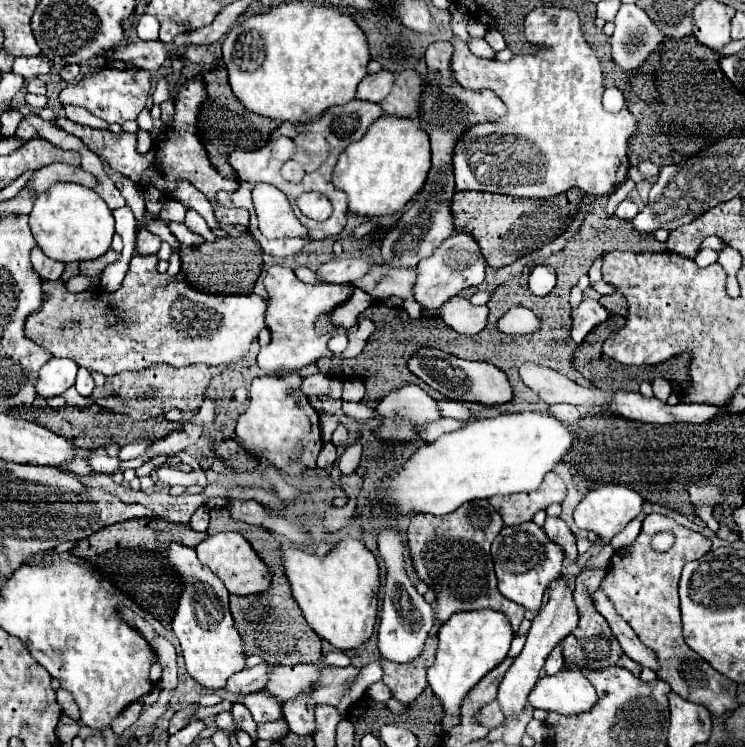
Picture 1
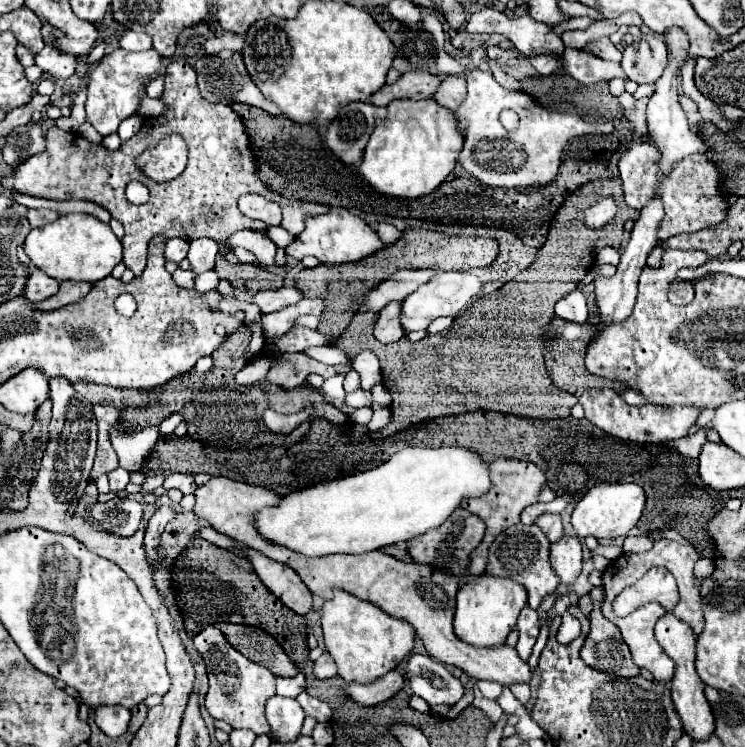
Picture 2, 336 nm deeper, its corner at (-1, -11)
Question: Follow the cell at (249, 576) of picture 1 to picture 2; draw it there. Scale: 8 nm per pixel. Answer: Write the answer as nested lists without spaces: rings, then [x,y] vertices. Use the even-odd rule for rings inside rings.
[[[264,554],[252,556],[250,564],[262,584],[290,610],[296,614],[306,614],[312,608],[312,592],[290,566],[284,566]]]

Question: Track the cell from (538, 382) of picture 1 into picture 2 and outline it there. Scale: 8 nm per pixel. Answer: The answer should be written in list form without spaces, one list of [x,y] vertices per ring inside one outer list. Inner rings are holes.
[[[586,390],[578,402],[584,408],[586,420],[592,422],[596,428],[618,436],[622,440],[632,442],[670,442],[686,436],[694,420],[698,418],[698,408],[686,408],[686,406],[658,406],[658,404],[646,404],[646,406],[628,406],[624,398],[616,390]]]

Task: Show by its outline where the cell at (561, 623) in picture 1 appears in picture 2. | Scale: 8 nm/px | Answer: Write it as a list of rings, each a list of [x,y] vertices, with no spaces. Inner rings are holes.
[[[566,536],[550,548],[550,564],[560,578],[560,584],[574,584],[582,570],[582,546],[576,536]]]

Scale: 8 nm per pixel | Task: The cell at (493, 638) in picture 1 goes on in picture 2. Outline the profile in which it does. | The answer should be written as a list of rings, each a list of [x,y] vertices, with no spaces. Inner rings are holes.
[[[484,574],[478,580],[472,580],[458,590],[454,634],[470,646],[488,646],[488,648],[502,646],[506,644],[508,634],[514,630],[518,614],[524,606],[526,606],[526,590],[522,584]]]

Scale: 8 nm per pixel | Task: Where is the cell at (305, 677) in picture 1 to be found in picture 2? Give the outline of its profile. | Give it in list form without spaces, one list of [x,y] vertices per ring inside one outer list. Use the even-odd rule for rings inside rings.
[[[392,670],[386,676],[370,682],[370,684],[360,684],[360,682],[346,682],[344,692],[352,700],[364,704],[364,706],[376,706],[382,700],[388,700],[394,696],[404,684],[402,670]]]

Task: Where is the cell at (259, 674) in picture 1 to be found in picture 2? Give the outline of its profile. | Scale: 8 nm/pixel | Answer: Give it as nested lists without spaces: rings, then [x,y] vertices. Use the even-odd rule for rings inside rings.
[[[324,652],[316,662],[314,662],[314,678],[318,680],[328,680],[336,676],[336,664],[328,652]]]

